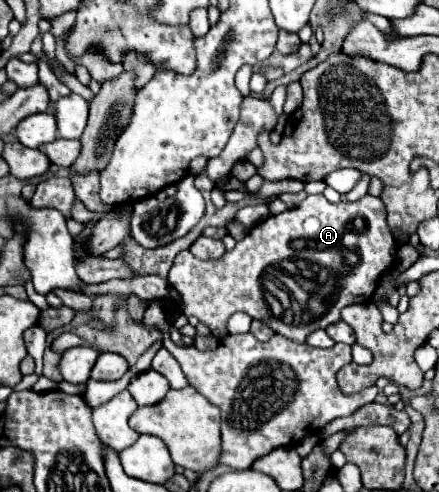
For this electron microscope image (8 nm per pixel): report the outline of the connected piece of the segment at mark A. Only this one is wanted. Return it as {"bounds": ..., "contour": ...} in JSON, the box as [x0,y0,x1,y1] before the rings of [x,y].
{"bounds":[168,195,398,343],"contour":[[[308,195],[298,207],[294,209],[286,209],[284,213],[278,213],[278,215],[270,215],[268,219],[264,219],[260,225],[254,225],[248,235],[236,243],[236,247],[232,251],[226,251],[220,259],[198,259],[194,257],[190,251],[182,251],[176,255],[174,259],[174,265],[170,269],[170,275],[168,275],[168,281],[174,289],[178,289],[178,293],[182,295],[182,303],[184,303],[184,309],[182,313],[186,317],[198,317],[198,321],[206,323],[212,331],[212,335],[218,339],[218,337],[224,337],[228,331],[226,331],[226,321],[230,315],[242,311],[246,315],[250,315],[252,319],[258,319],[262,323],[266,323],[268,327],[272,327],[278,335],[284,335],[286,339],[292,339],[296,343],[306,343],[306,337],[316,331],[316,329],[326,329],[328,325],[340,321],[340,311],[348,305],[354,305],[354,303],[368,303],[378,287],[378,279],[384,275],[384,271],[388,271],[390,265],[396,263],[396,251],[398,251],[398,243],[386,223],[386,213],[384,213],[384,203],[378,199],[378,197],[372,197],[372,195],[364,195],[360,201],[356,203],[350,203],[350,201],[340,201],[340,203],[330,203],[324,195]]]}

